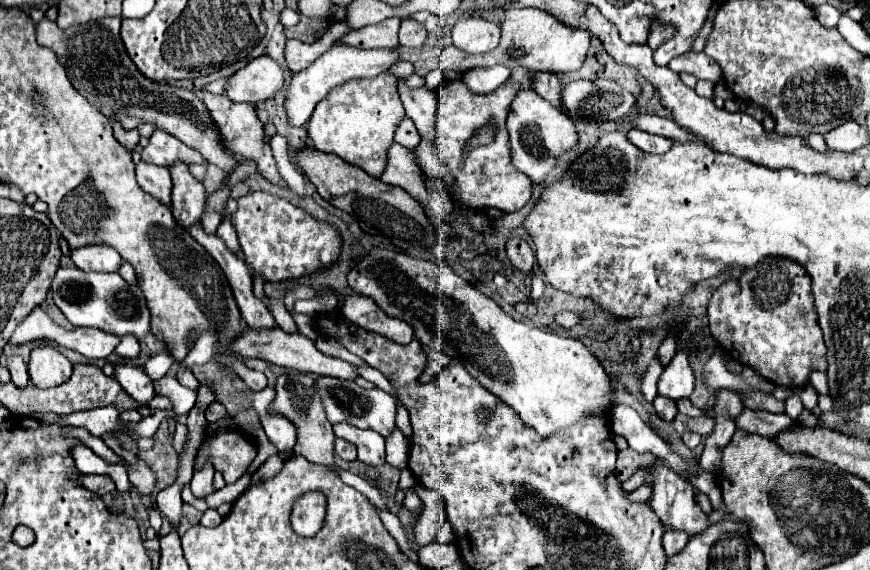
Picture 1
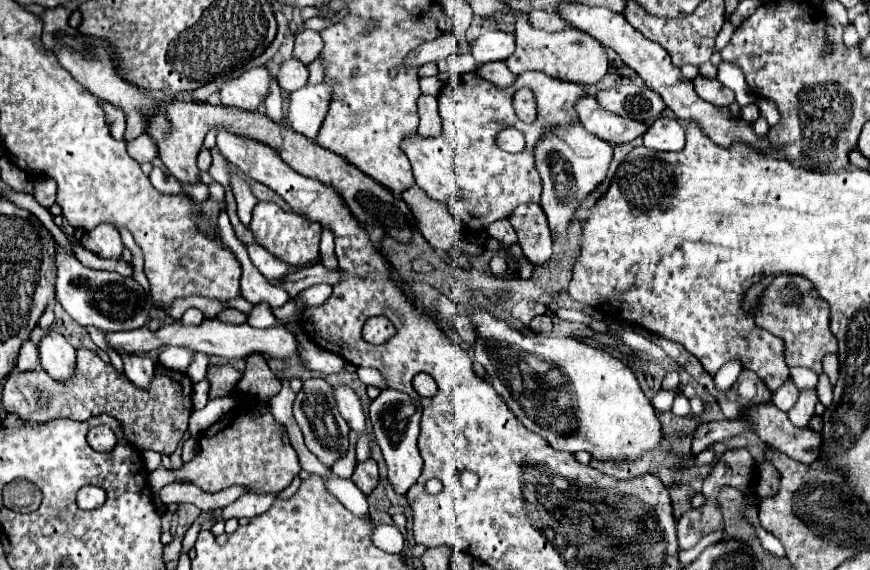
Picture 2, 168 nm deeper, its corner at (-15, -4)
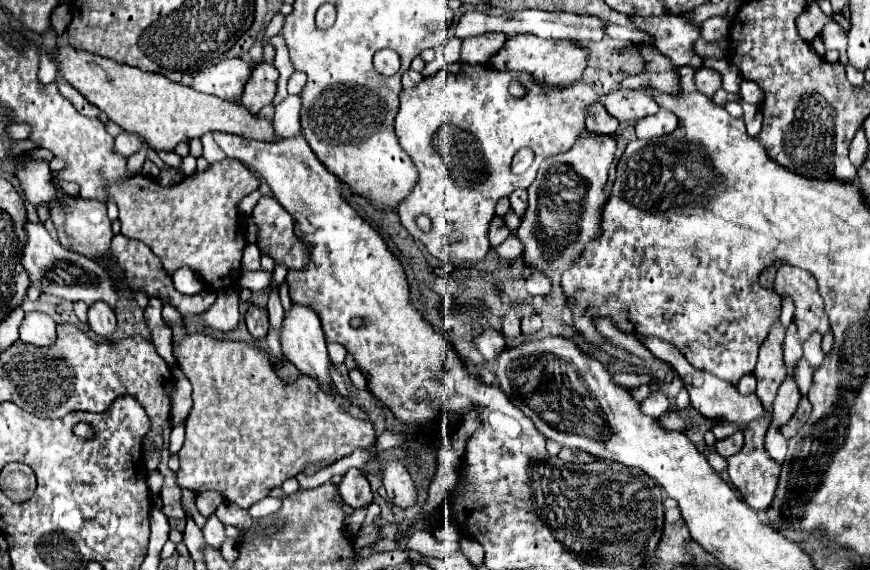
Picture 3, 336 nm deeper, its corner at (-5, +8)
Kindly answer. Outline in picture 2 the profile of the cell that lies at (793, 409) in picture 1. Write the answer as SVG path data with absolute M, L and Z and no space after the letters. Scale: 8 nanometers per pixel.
M800 390L798 402L788 412L788 418L794 422L794 426L803 428L808 425L808 420L814 414L816 402L818 402L818 398L816 398L814 390Z

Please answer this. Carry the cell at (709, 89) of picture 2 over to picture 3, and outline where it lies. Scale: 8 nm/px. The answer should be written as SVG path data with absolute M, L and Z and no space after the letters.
M702 66L694 74L694 84L696 84L698 92L702 92L708 98L714 98L714 94L722 88L722 76L720 76L720 72Z

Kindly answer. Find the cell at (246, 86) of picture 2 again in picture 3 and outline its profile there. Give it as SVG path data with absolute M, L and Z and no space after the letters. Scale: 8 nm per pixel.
M228 58L196 74L190 86L198 92L234 102L242 96L242 90L250 76L252 76L250 64L246 64L242 58Z

